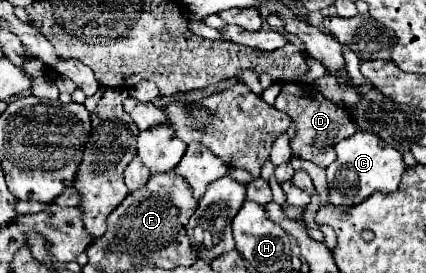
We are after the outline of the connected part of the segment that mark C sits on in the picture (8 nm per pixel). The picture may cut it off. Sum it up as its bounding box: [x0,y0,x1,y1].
[327,133,405,207]

